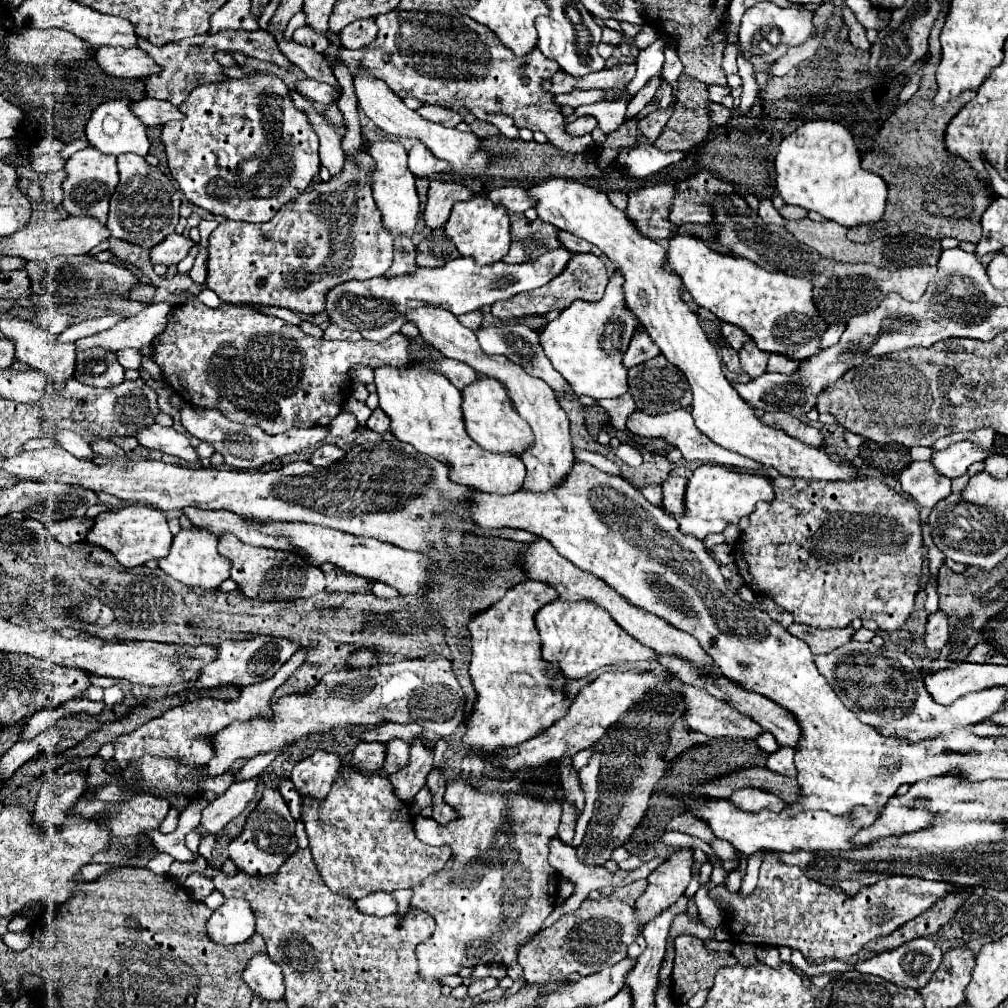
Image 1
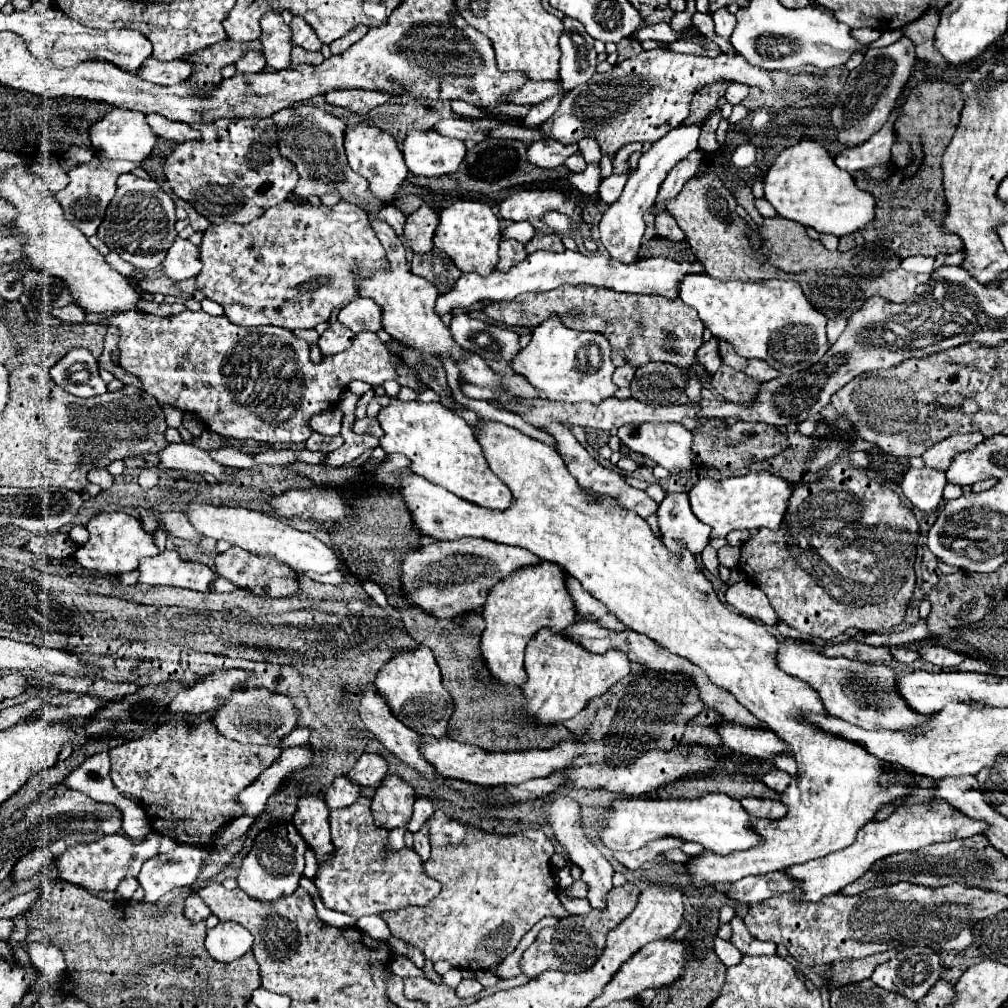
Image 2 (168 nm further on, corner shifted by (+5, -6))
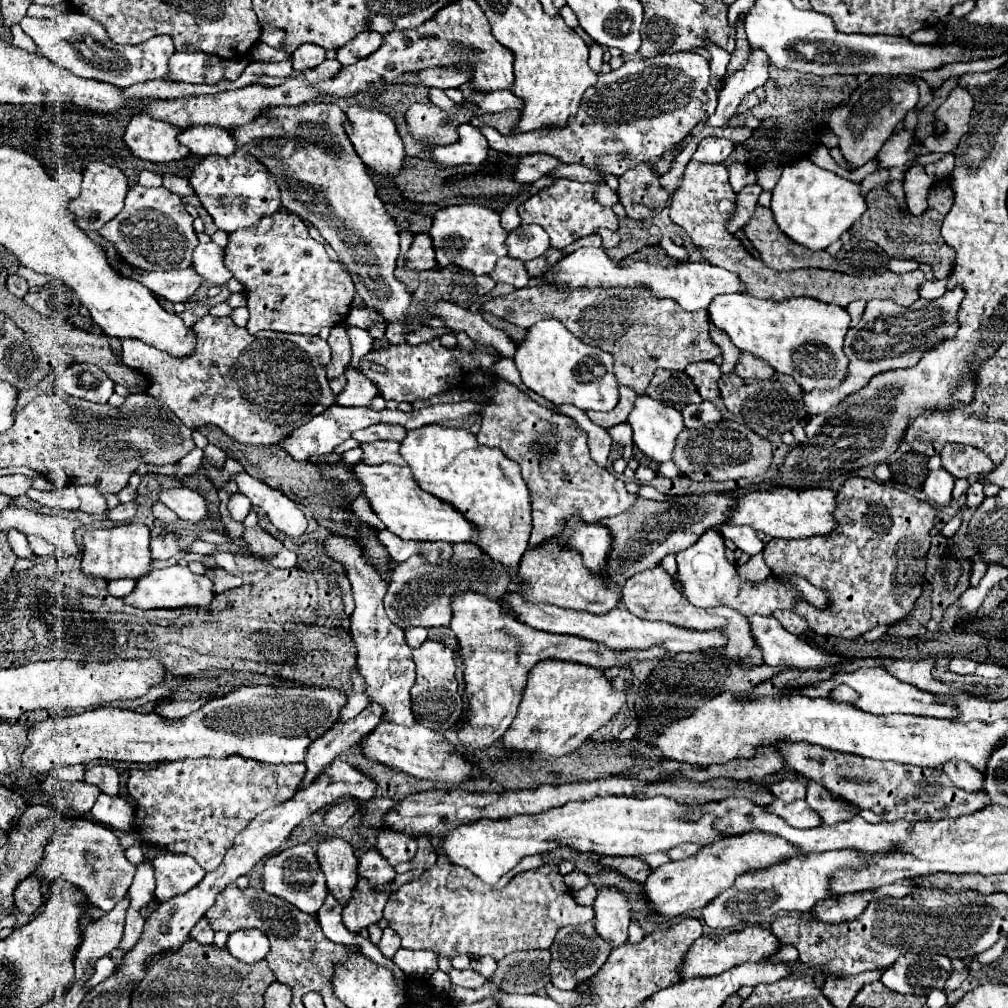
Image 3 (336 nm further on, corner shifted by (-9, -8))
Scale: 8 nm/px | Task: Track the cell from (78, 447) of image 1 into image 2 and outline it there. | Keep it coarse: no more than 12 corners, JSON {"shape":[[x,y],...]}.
{"shape":[[106,469],[90,471],[88,479],[102,489],[112,485]]}

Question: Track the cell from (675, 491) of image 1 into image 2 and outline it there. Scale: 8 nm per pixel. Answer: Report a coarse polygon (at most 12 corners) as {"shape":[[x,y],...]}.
{"shape":[[686,493],[658,505],[666,547],[694,555],[710,541],[710,527],[694,517]]}

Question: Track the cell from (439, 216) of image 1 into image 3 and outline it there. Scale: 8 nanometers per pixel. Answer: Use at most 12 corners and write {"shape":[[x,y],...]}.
{"shape":[[414,235],[404,269],[420,273],[438,267],[430,235]]}

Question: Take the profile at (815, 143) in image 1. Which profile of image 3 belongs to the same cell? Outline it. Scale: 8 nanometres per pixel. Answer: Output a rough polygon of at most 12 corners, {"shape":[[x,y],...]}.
{"shape":[[810,159],[784,169],[778,229],[822,251],[866,211],[860,185]]}

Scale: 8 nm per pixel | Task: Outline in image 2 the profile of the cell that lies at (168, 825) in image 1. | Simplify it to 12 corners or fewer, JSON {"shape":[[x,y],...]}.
{"shape":[[156,831],[138,843],[116,833],[58,857],[60,877],[112,891],[158,855]]}

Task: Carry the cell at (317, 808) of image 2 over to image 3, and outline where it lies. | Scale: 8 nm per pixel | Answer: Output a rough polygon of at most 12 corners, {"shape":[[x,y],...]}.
{"shape":[[328,837],[318,847],[326,887],[344,907],[358,881],[350,843]]}

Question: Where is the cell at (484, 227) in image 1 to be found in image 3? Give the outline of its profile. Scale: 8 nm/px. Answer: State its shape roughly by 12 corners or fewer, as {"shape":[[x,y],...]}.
{"shape":[[462,203],[438,209],[438,267],[488,275],[508,253],[500,215]]}

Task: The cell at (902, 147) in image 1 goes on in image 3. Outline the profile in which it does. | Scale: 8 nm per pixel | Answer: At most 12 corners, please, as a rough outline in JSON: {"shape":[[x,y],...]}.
{"shape":[[948,179],[930,189],[928,211],[902,213],[878,187],[852,225],[888,257],[932,267],[948,277],[954,251],[940,235],[952,209]]}

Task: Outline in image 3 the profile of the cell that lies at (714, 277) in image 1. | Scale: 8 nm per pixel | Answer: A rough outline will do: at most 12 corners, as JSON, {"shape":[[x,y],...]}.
{"shape":[[718,295],[712,323],[808,393],[848,375],[850,317],[808,297]]}

